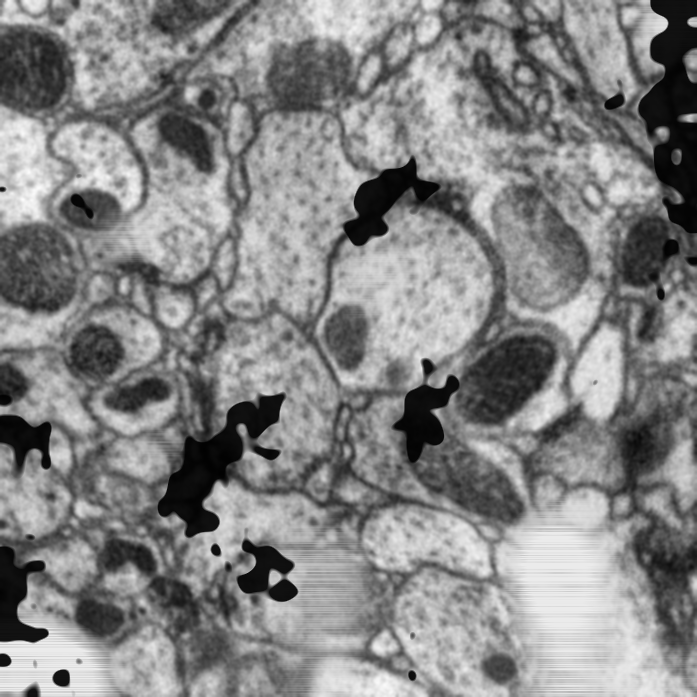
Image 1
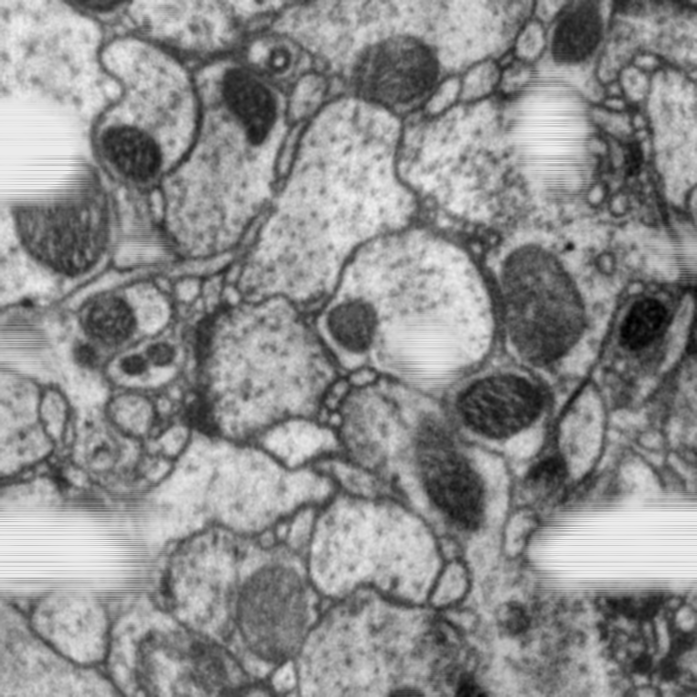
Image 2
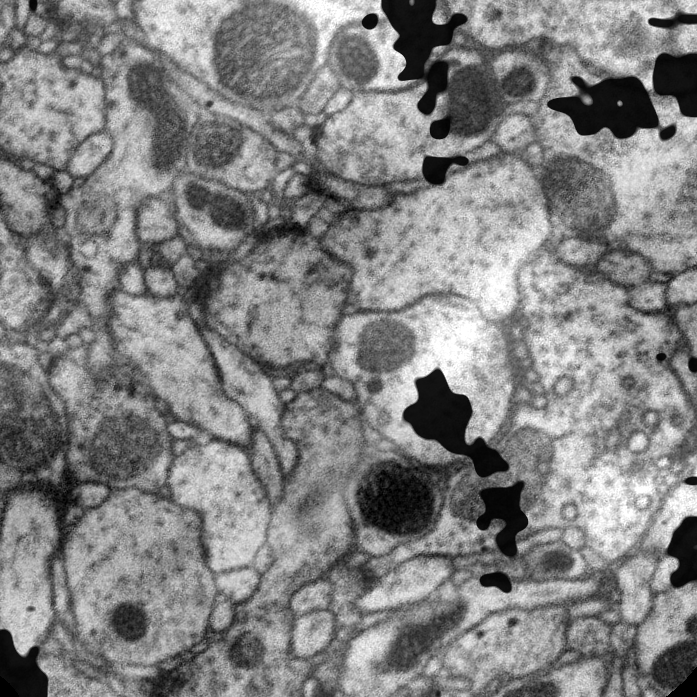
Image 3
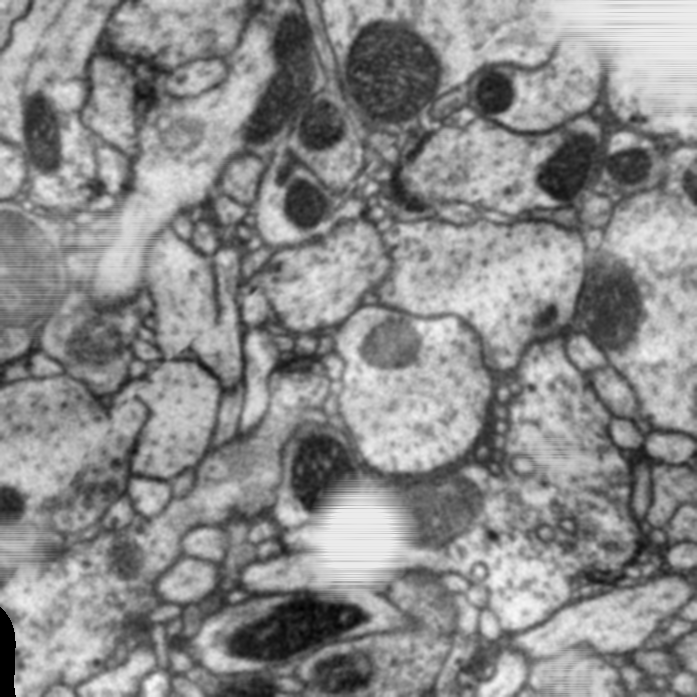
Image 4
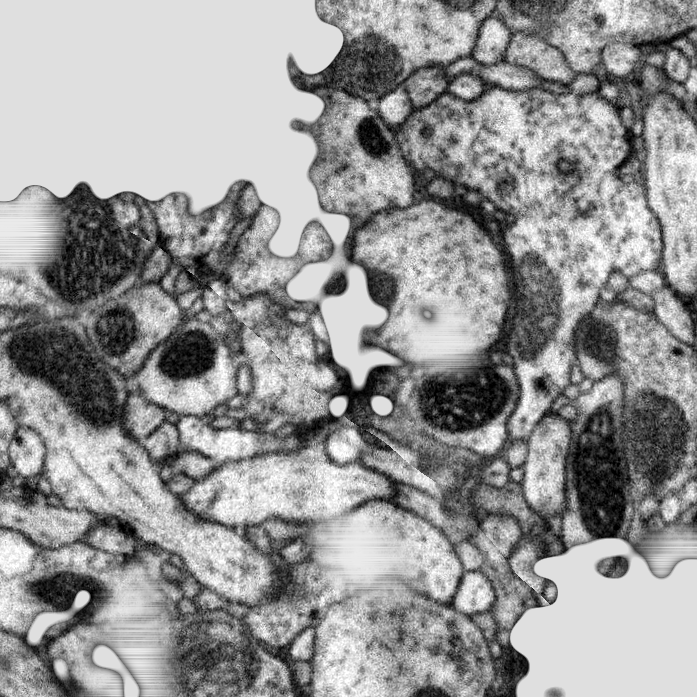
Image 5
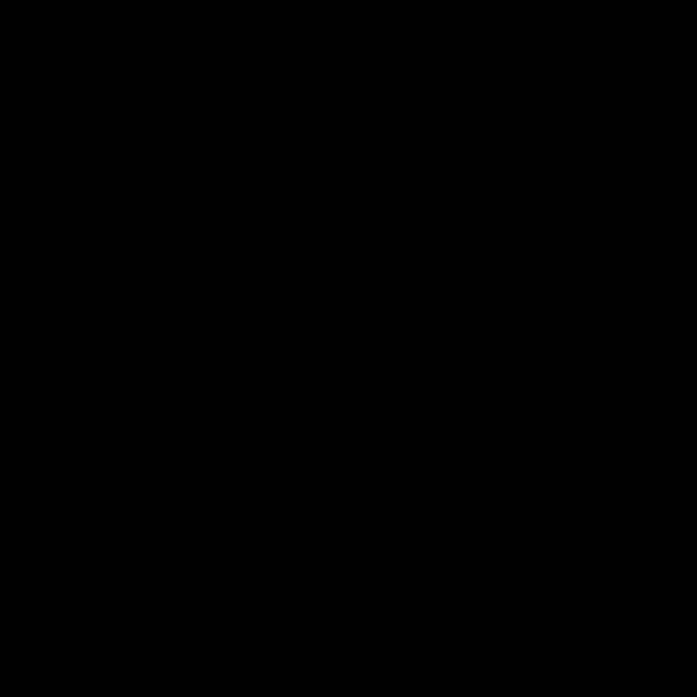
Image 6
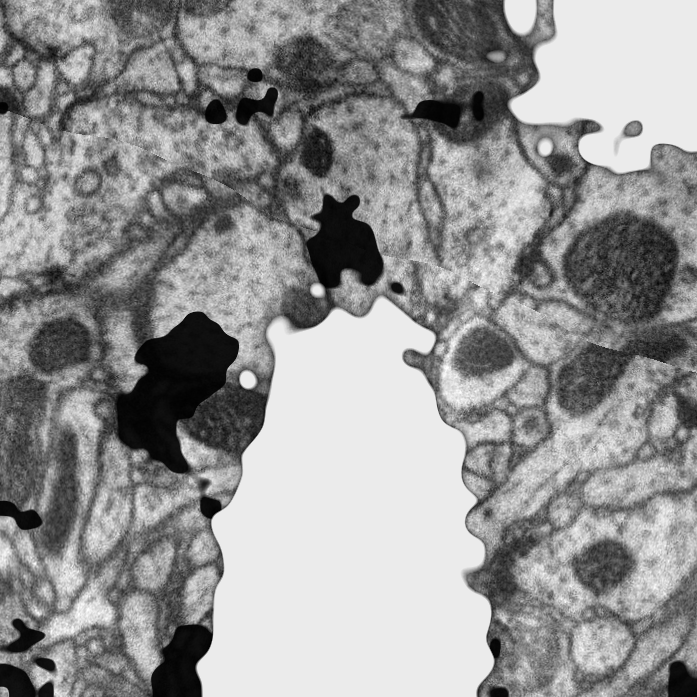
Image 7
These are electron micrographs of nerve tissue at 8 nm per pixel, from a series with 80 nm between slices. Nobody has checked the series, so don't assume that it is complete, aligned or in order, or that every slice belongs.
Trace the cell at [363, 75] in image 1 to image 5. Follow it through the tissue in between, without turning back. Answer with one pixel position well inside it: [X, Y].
[394, 109]

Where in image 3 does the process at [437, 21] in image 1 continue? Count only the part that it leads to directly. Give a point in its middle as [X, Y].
[650, 297]

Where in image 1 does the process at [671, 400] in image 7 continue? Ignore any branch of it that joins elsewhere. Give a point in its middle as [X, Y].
[58, 447]

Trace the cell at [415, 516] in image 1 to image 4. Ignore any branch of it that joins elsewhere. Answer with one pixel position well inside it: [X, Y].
[182, 395]

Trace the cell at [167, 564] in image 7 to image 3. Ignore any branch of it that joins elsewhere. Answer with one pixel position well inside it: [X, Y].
[317, 594]

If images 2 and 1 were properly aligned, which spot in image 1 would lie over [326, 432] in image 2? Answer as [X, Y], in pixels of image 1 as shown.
[343, 464]

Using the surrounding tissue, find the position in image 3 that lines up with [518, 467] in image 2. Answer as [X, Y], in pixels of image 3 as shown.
[358, 551]

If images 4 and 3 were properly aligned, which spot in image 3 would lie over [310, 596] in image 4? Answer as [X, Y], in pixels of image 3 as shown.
[417, 601]

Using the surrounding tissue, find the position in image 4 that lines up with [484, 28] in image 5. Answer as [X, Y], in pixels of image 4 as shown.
[678, 438]

